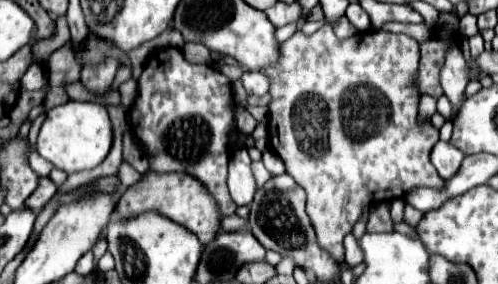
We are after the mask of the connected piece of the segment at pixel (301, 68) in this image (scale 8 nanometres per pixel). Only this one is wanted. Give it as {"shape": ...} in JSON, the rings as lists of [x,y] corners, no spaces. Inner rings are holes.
{"shape":[[[323,25],[311,37],[297,31],[281,43],[279,63],[263,71],[271,79],[269,93],[273,97],[269,103],[269,145],[283,159],[287,173],[305,189],[307,215],[311,217],[319,245],[339,263],[343,263],[343,237],[353,229],[365,205],[381,203],[383,199],[393,201],[415,187],[443,187],[445,183],[429,163],[429,153],[439,141],[439,131],[431,123],[417,123],[419,95],[411,87],[417,63],[419,43],[409,35],[367,31],[365,35],[357,33],[349,39],[337,39],[333,29]],[[311,155],[335,155],[333,173],[325,161],[319,165]]]}

